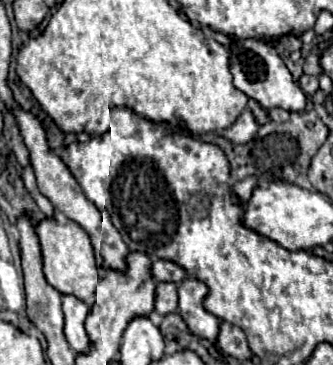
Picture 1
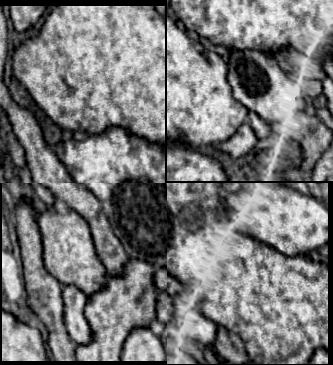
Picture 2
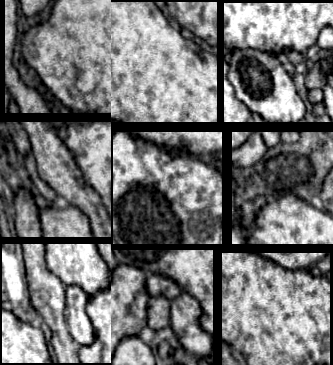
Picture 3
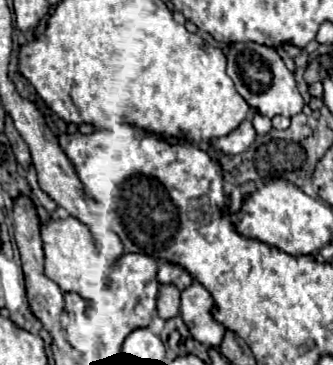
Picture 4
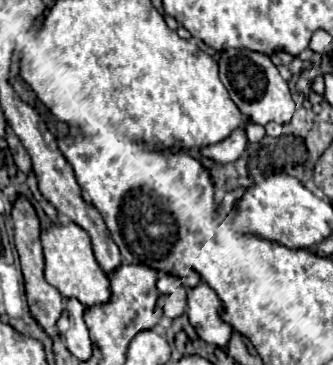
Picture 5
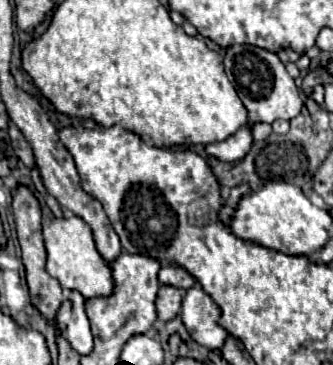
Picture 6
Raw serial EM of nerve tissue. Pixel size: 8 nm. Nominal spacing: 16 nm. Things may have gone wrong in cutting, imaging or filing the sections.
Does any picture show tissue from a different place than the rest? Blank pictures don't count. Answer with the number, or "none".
none

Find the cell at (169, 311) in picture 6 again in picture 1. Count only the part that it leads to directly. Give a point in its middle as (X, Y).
(166, 294)

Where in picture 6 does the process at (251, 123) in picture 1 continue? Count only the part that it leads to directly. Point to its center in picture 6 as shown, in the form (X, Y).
(234, 149)

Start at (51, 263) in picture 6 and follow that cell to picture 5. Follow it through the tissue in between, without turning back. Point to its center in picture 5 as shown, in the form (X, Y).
(70, 263)

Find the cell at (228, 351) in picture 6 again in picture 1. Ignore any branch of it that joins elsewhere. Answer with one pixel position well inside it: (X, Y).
(231, 341)

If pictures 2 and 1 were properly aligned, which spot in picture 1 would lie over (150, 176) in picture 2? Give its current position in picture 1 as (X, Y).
(153, 157)

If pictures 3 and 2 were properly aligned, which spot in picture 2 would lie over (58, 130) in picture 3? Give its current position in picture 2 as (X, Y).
(54, 145)

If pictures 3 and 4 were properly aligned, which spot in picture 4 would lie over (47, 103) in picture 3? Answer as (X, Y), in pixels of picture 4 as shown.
(42, 116)

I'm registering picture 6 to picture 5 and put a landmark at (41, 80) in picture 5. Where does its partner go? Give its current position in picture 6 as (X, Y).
(40, 73)

